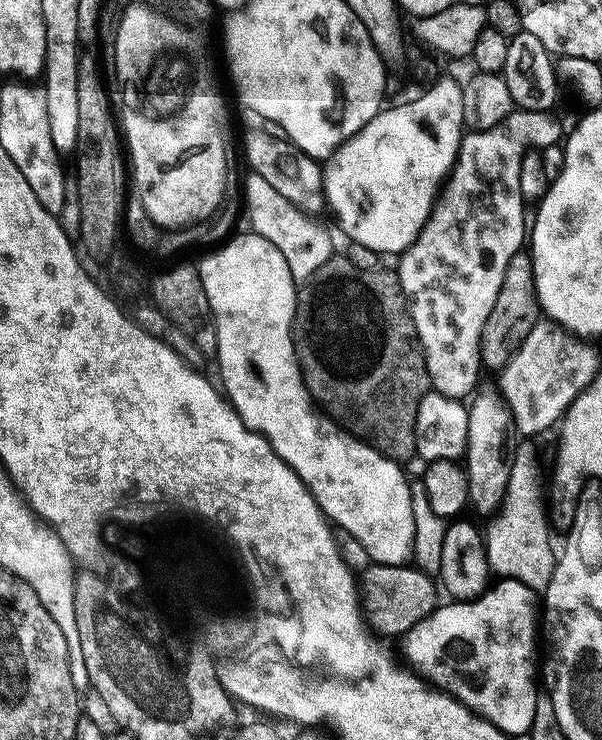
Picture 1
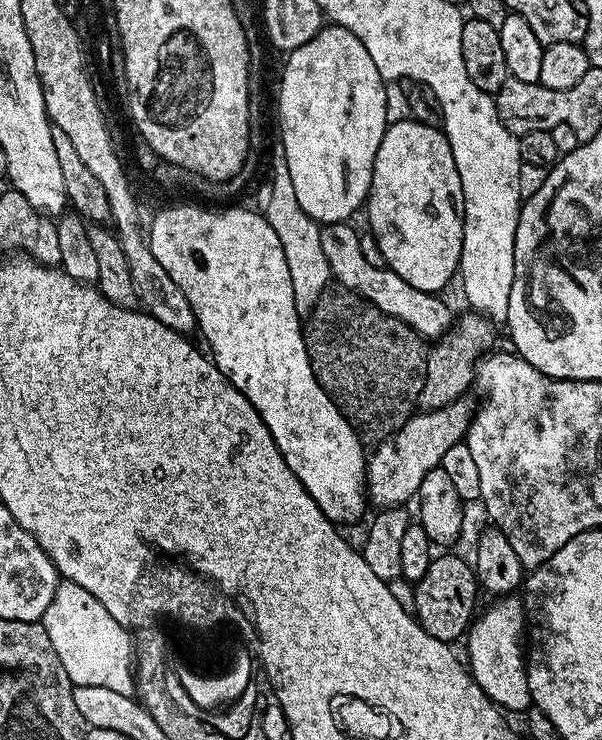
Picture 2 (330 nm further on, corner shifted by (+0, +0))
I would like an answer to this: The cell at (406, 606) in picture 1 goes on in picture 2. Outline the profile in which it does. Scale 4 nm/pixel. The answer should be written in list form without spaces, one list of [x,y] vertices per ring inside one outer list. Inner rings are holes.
[[[440,556],[433,559],[430,570],[415,581],[417,596],[417,612],[415,617],[421,626],[434,638],[445,642],[453,642],[467,633],[474,617],[477,615],[476,592],[478,585],[476,574],[471,563],[468,564],[460,556]]]

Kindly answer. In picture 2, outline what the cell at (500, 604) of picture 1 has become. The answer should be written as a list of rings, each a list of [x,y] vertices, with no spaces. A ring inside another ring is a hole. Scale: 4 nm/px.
[[[509,594],[491,601],[493,604],[488,609],[481,611],[475,617],[474,623],[466,633],[468,640],[468,656],[466,664],[470,669],[473,680],[482,686],[482,690],[491,698],[505,713],[527,713],[532,704],[532,695],[528,685],[528,670],[526,667],[526,613],[524,602],[519,595]]]

